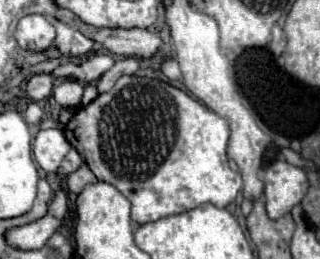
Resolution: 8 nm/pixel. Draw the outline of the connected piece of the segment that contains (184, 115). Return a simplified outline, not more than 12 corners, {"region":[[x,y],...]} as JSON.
{"region":[[122,76],[64,128],[148,224],[242,190],[230,128]]}

